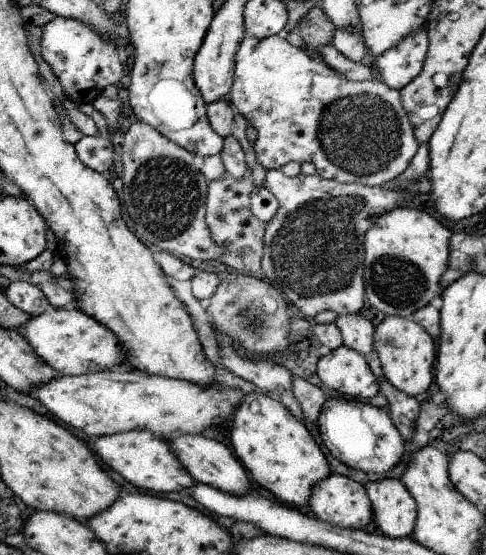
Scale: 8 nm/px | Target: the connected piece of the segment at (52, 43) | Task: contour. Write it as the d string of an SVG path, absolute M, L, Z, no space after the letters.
M56 16L41 27L41 54L63 87L65 98L90 106L108 85L124 82L124 61L110 38L105 38L88 24Z

